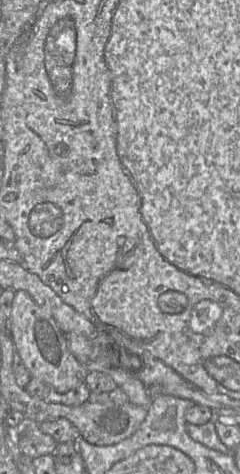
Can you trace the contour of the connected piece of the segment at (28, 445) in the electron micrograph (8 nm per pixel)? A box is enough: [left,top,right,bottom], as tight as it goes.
[17,418,58,458]

